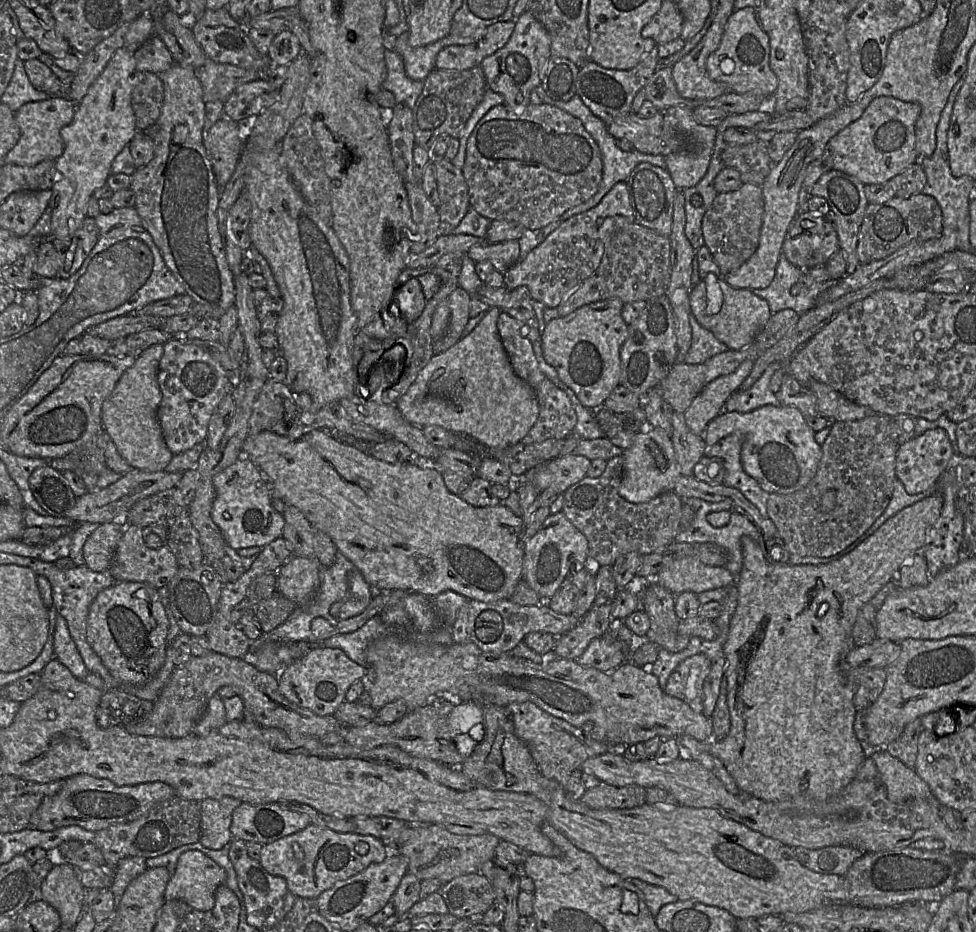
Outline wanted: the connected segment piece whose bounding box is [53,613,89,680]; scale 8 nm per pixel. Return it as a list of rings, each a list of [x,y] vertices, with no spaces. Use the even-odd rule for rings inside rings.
[[[57,613],[53,633],[54,658],[62,663],[76,678],[83,680],[88,674],[80,654],[71,639],[67,624],[62,616]]]

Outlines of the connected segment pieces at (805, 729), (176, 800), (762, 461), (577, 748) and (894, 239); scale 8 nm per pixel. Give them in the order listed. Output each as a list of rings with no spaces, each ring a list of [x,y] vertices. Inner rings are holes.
[[[941,493],[931,494],[899,511],[852,551],[828,564],[797,566],[772,564],[767,561],[761,547],[755,540],[749,536],[741,538],[743,565],[740,575],[735,581],[738,590],[738,604],[731,618],[728,639],[724,645],[730,730],[724,738],[713,739],[705,743],[708,743],[708,752],[723,762],[743,793],[767,802],[796,803],[807,811],[819,812],[826,808],[826,804],[832,797],[853,780],[866,757],[853,729],[857,708],[853,704],[853,692],[846,677],[847,667],[844,664],[845,655],[852,648],[852,628],[858,611],[898,574],[902,565],[907,563],[915,554],[921,552],[929,536],[929,530],[940,516],[942,506],[943,497]]]
[[[179,796],[155,804],[147,813],[131,822],[112,825],[95,833],[93,843],[102,852],[108,868],[126,857],[152,858],[199,841],[201,802]]]
[[[765,405],[748,413],[721,412],[708,424],[703,438],[709,446],[726,436],[740,432],[744,436],[741,463],[744,471],[769,494],[790,494],[803,489],[816,475],[822,458],[822,447],[815,441],[815,432],[806,424],[806,417],[794,407]]]
[[[532,702],[512,703],[508,706],[508,711],[515,734],[529,748],[541,774],[548,780],[558,783],[565,791],[572,772],[580,770],[585,760],[621,749],[593,739],[584,729],[552,716]]]
[[[923,193],[909,198],[893,197],[883,204],[868,203],[860,228],[857,256],[860,265],[882,260],[913,243],[938,238],[943,230],[942,212],[937,201]]]

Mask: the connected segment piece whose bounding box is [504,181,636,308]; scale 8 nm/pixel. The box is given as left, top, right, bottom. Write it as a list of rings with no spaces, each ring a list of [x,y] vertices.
[[[627,181],[618,182],[596,207],[564,221],[525,259],[504,272],[504,286],[510,291],[525,286],[533,299],[556,308],[598,269],[613,235],[635,222]]]

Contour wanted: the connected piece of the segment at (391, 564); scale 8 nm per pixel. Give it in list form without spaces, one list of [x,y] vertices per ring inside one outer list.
[[[297,425],[291,434],[281,436],[271,431],[261,431],[247,436],[242,446],[242,455],[248,458],[263,474],[270,487],[272,497],[281,498],[288,506],[298,508],[313,525],[323,531],[334,543],[336,549],[345,556],[363,575],[365,581],[375,591],[403,590],[416,592],[427,597],[434,597],[450,590],[465,596],[468,600],[495,602],[509,599],[517,584],[523,578],[524,521],[515,515],[504,503],[490,507],[475,507],[463,499],[461,495],[452,493],[444,483],[442,472],[428,462],[409,460],[403,463],[387,463],[368,454],[366,450],[358,450],[353,446],[341,443],[324,429]]]

